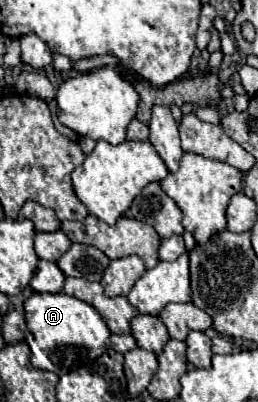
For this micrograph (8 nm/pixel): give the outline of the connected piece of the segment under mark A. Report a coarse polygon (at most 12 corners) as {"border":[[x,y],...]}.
{"border":[[66,293],[24,301],[28,331],[60,373],[110,347],[96,309]]}

